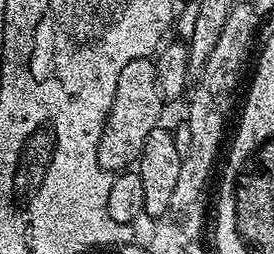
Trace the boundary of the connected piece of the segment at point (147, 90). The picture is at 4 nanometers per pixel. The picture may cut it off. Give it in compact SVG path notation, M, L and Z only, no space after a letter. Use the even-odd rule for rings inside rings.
M137 58L128 62L121 70L121 78L117 78L117 94L113 98L113 106L101 134L101 166L112 174L130 169L139 159L145 146L145 138L149 138L149 130L160 127L163 107L165 101L157 83L156 61L151 58Z

